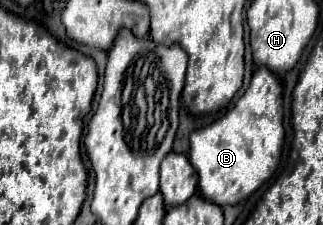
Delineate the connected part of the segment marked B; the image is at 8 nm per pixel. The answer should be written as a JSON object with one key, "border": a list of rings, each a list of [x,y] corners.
{"border":[[[258,68],[248,90],[238,98],[234,108],[206,128],[192,132],[188,158],[198,172],[198,190],[202,198],[218,204],[238,204],[260,188],[276,170],[284,142],[282,126],[282,86],[278,78]]]}

